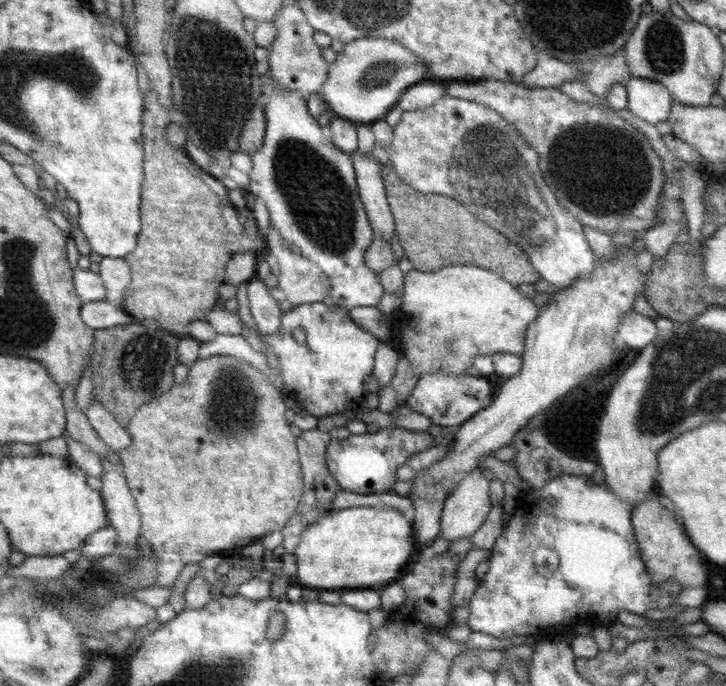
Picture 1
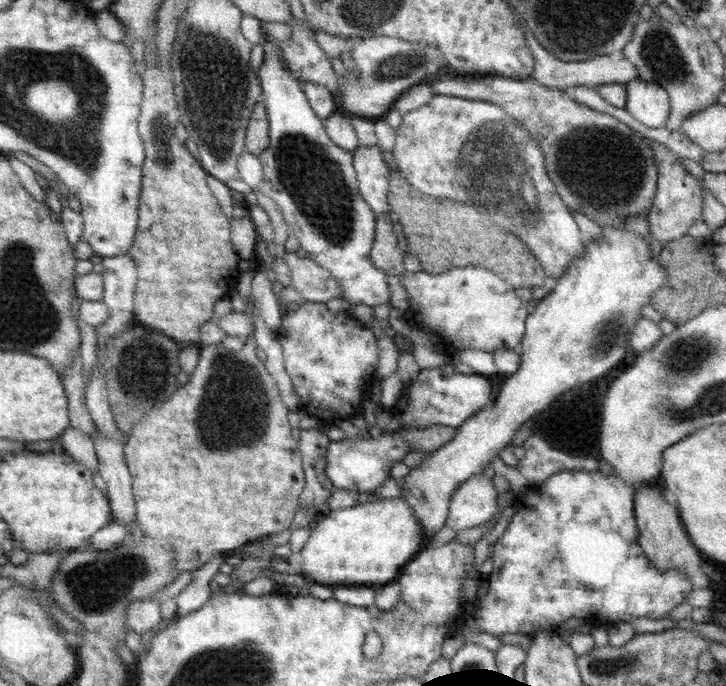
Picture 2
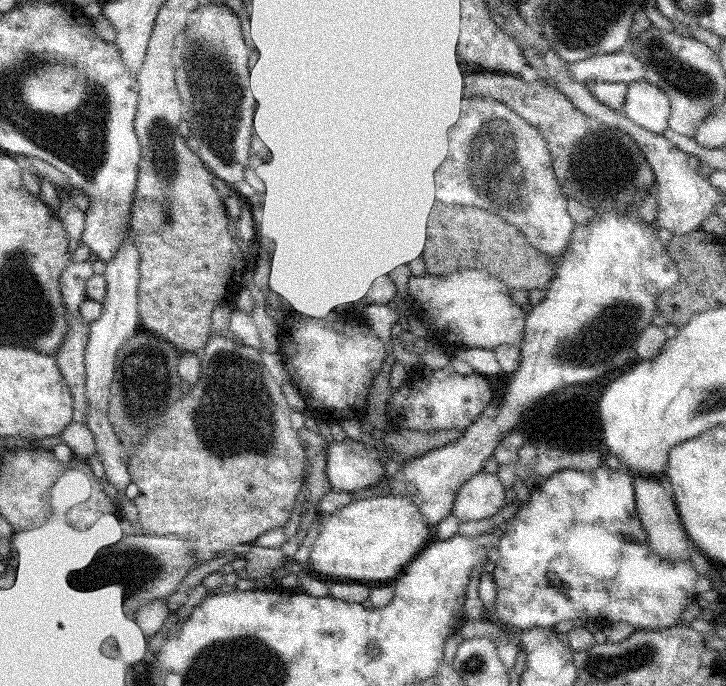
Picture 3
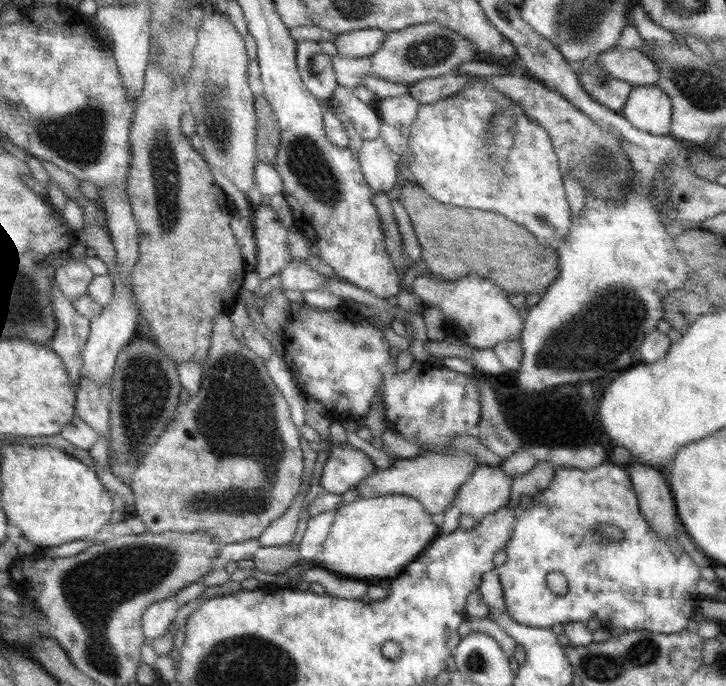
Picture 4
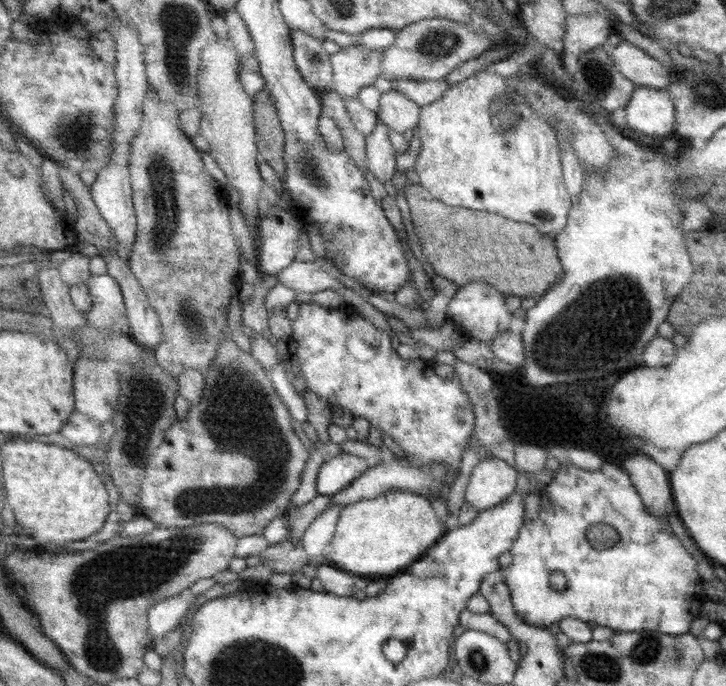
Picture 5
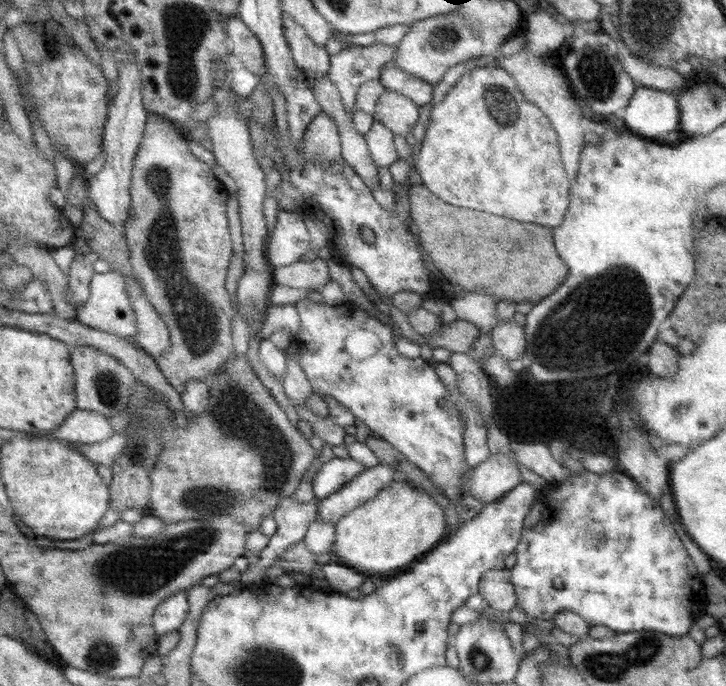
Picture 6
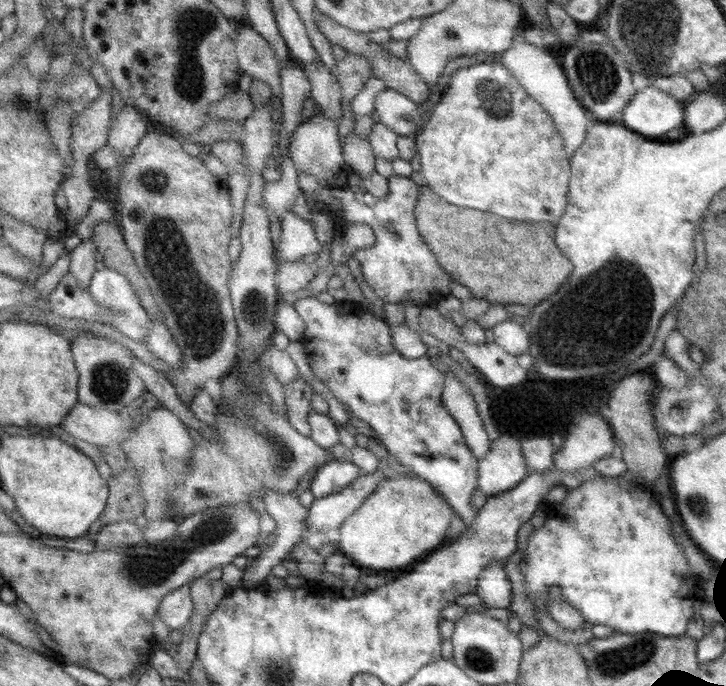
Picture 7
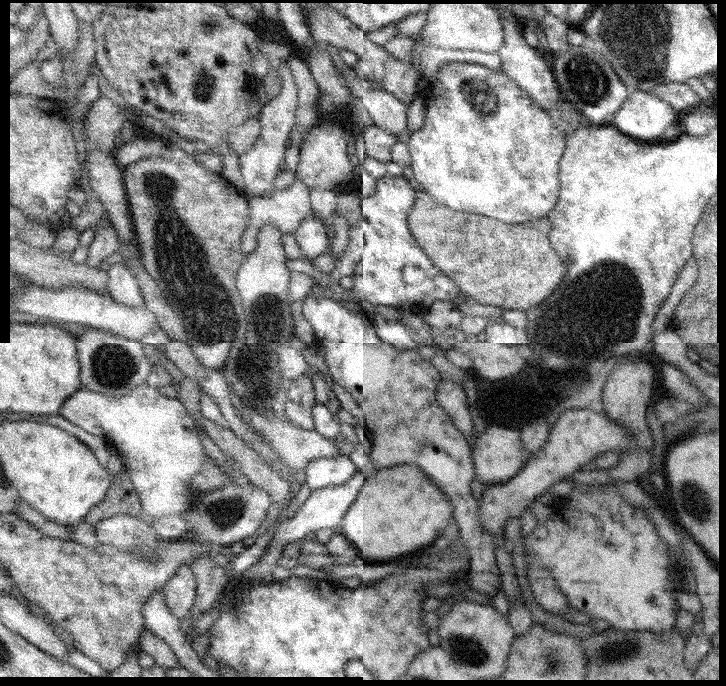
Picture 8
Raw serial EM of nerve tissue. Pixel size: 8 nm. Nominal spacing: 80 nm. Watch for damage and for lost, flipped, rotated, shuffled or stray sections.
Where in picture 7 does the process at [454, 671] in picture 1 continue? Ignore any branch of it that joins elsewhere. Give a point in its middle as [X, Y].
[484, 648]

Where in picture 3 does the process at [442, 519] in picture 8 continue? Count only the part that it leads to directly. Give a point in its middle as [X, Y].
[374, 539]

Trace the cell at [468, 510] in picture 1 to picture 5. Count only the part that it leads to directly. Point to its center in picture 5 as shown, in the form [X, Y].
[493, 482]

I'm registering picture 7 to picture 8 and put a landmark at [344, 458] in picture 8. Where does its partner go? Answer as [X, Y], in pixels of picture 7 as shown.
[345, 468]

